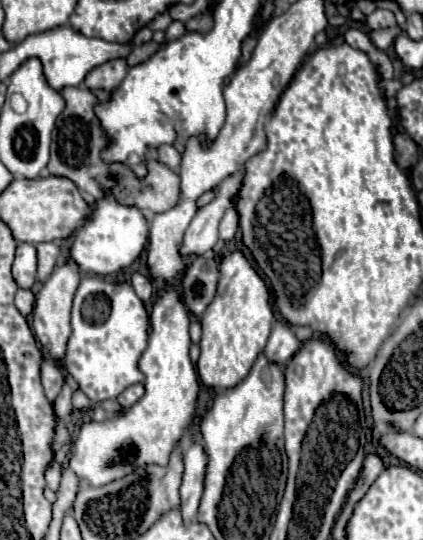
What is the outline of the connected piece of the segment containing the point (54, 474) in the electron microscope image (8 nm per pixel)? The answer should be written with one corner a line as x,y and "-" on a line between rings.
52,461
46,469
46,483
48,487
56,493
58,491
58,483
60,483
60,465
56,461

